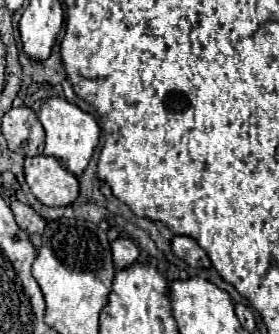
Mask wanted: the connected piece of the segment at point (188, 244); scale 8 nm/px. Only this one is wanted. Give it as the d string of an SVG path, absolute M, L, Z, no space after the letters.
M175 235L173 241L171 241L171 251L179 259L187 261L191 267L205 267L205 269L211 267L211 261L209 261L207 253L197 245L195 239L191 239L187 235Z

